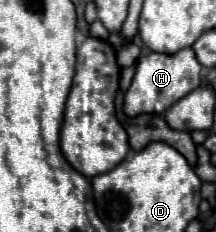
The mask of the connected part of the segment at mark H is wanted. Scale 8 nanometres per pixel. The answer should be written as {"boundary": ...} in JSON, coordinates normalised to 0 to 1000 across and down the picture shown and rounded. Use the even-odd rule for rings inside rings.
{"boundary":[[[880,203],[806,228],[806,237],[750,237],[750,228],[685,228],[648,246],[630,280],[630,323],[611,341],[611,366],[574,418],[574,487],[620,504],[648,487],[759,487],[787,453],[806,453],[824,427],[926,375],[926,272],[907,263],[907,237]]]}

